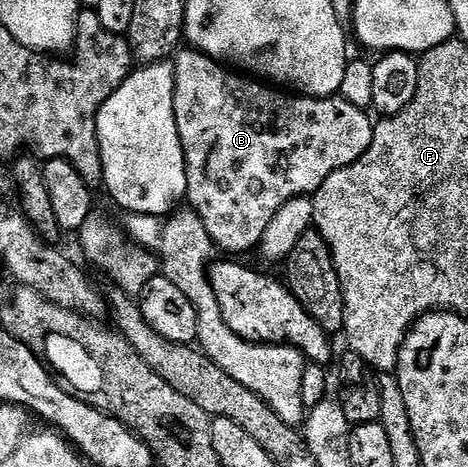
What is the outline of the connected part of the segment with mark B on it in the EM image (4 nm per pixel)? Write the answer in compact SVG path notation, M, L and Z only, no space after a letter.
M192 49L178 50L172 56L171 62L174 69L175 125L178 126L178 133L182 141L182 149L186 161L187 202L189 201L188 206L191 210L201 218L203 225L207 229L207 233L211 237L213 246L218 252L225 251L221 253L228 253L233 257L241 257L244 251L249 251L252 247L254 250L260 244L261 237L267 229L267 225L271 225L271 217L275 217L275 213L286 201L312 196L321 187L321 182L324 179L331 177L331 173L335 173L339 169L343 169L347 165L359 161L359 157L363 157L363 153L367 153L367 149L371 145L373 128L375 126L374 120L369 120L365 116L368 114L362 108L352 107L346 99L340 97L310 99L307 95L286 93L284 90L274 89L272 86L266 85L256 78L246 77L244 74L218 63L210 55L204 55L201 51L194 51Z

